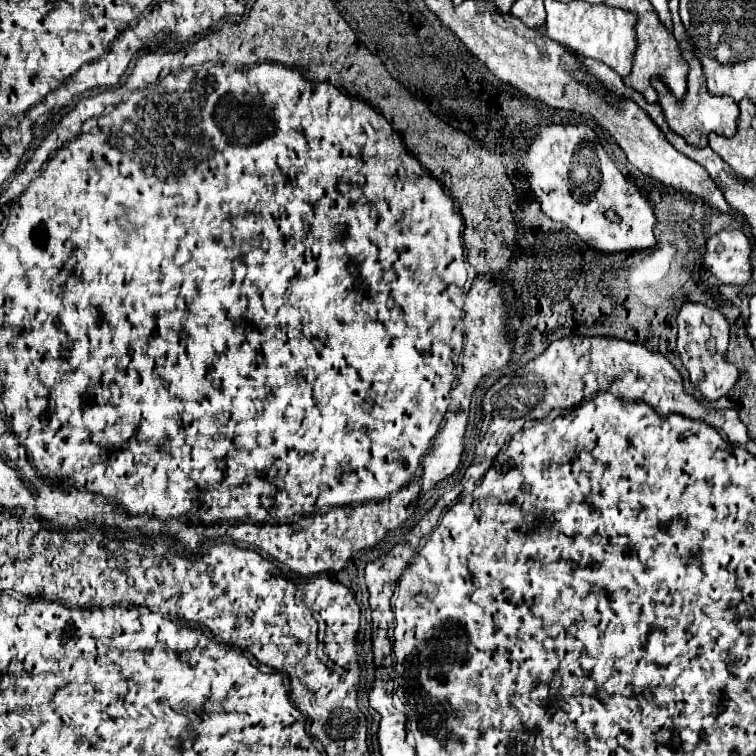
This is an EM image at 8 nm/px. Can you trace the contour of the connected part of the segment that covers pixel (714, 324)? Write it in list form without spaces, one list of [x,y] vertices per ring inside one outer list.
[[[700,303],[682,305],[682,309],[678,313],[678,341],[676,341],[680,359],[682,359],[684,367],[690,371],[692,385],[696,389],[700,389],[700,393],[710,401],[716,401],[716,399],[728,395],[728,391],[740,379],[738,367],[726,361],[728,337],[730,337],[730,325],[720,311],[700,305]]]

